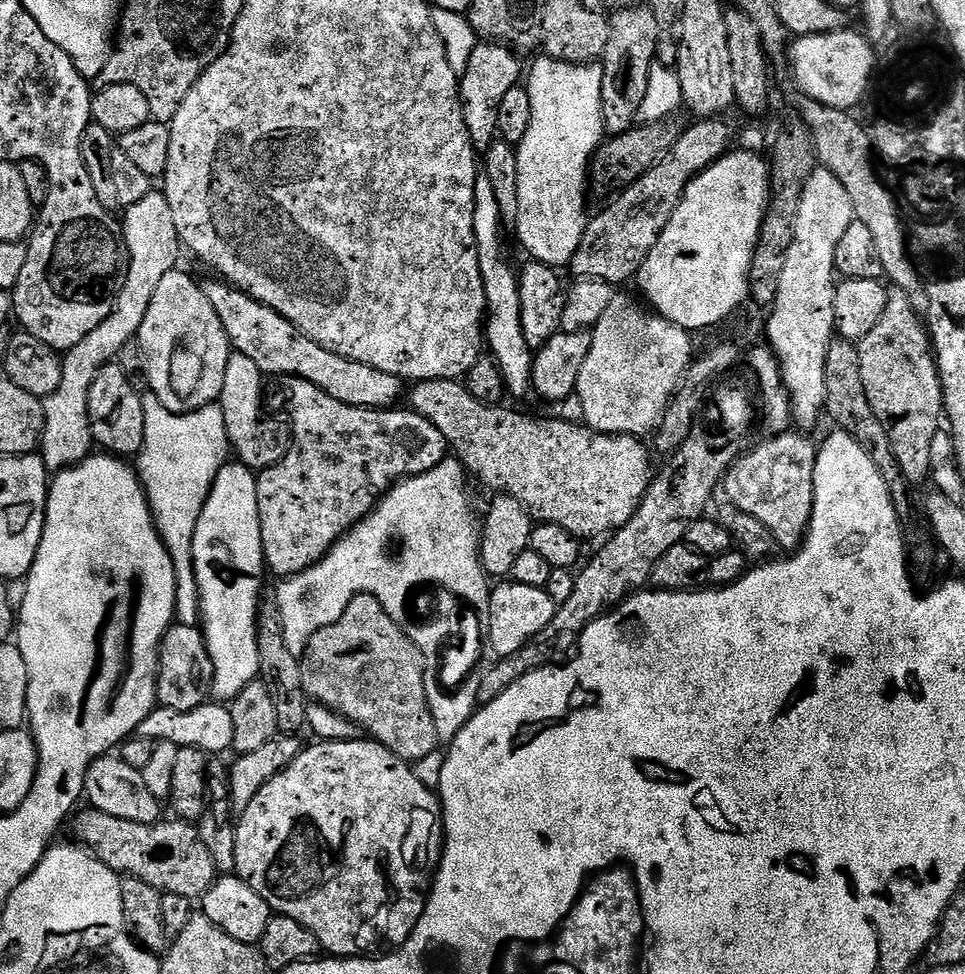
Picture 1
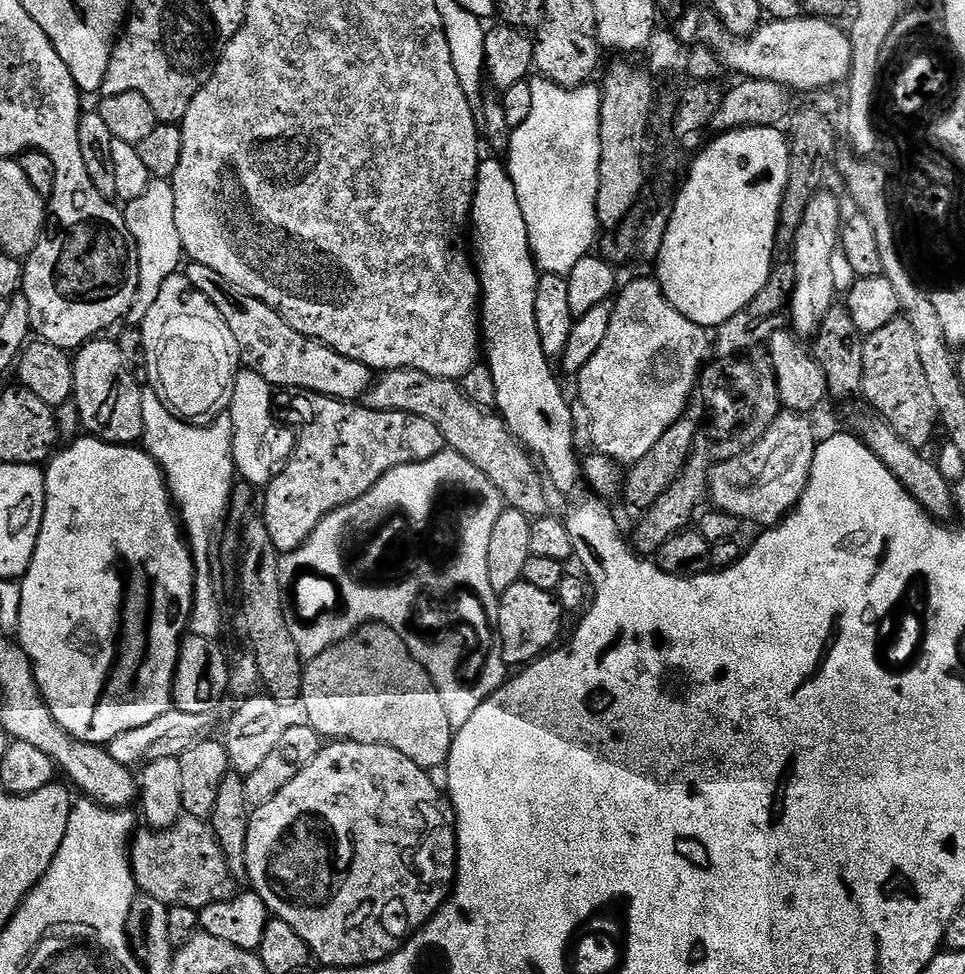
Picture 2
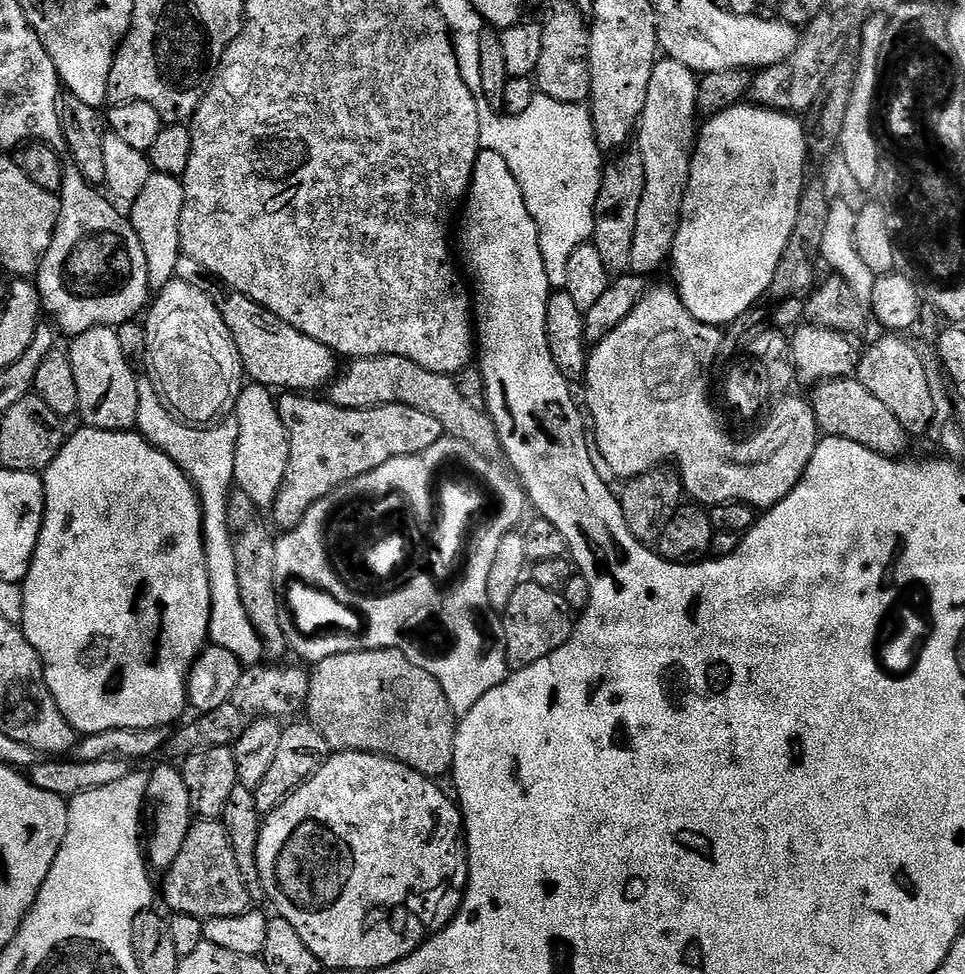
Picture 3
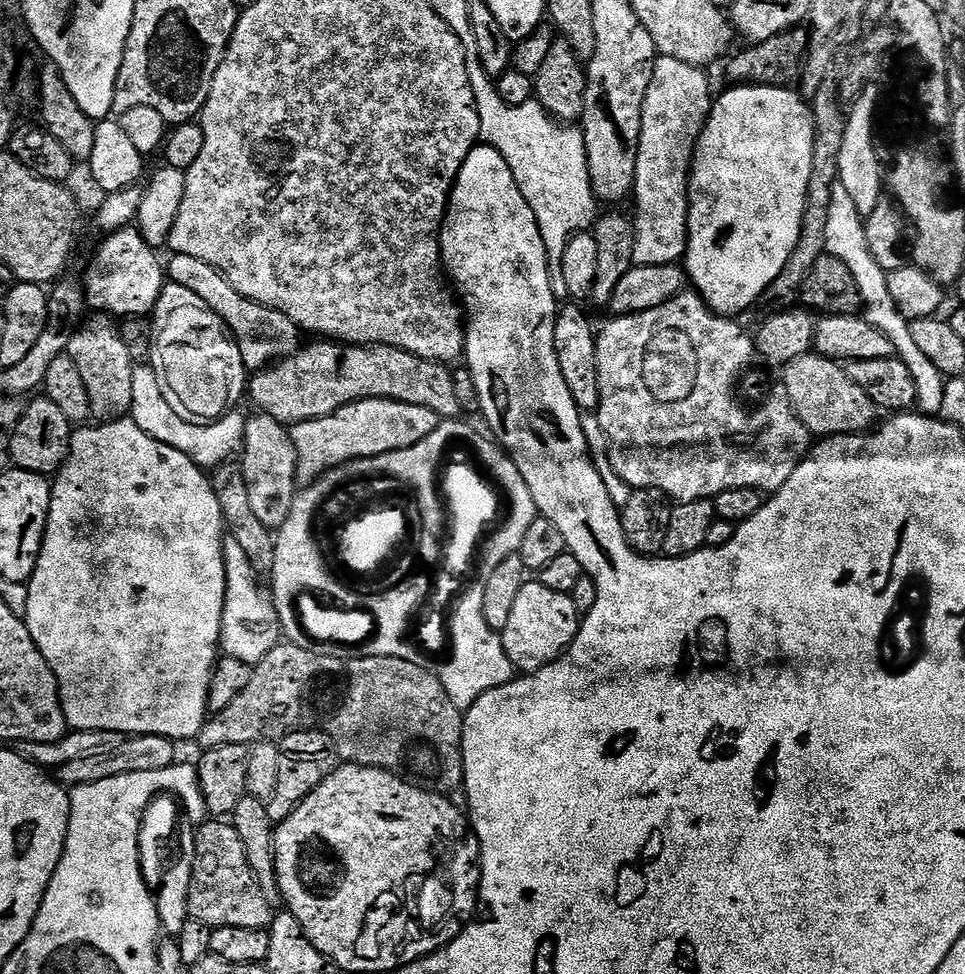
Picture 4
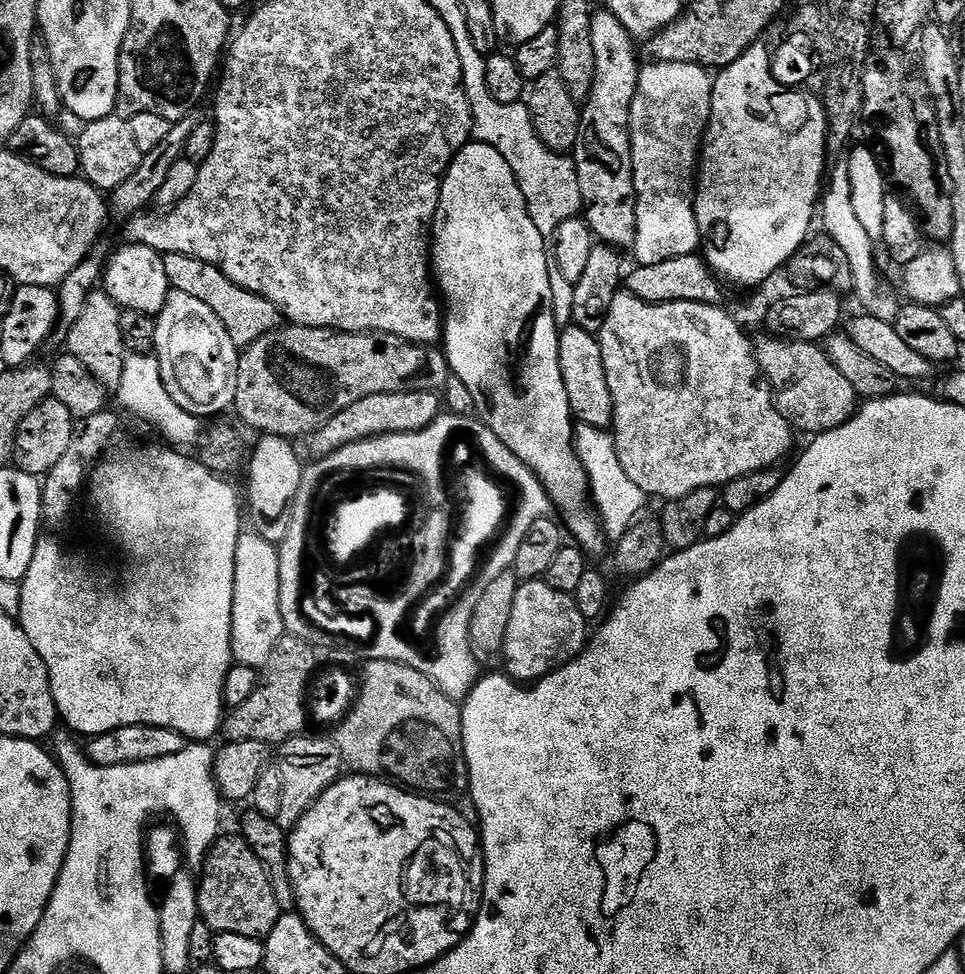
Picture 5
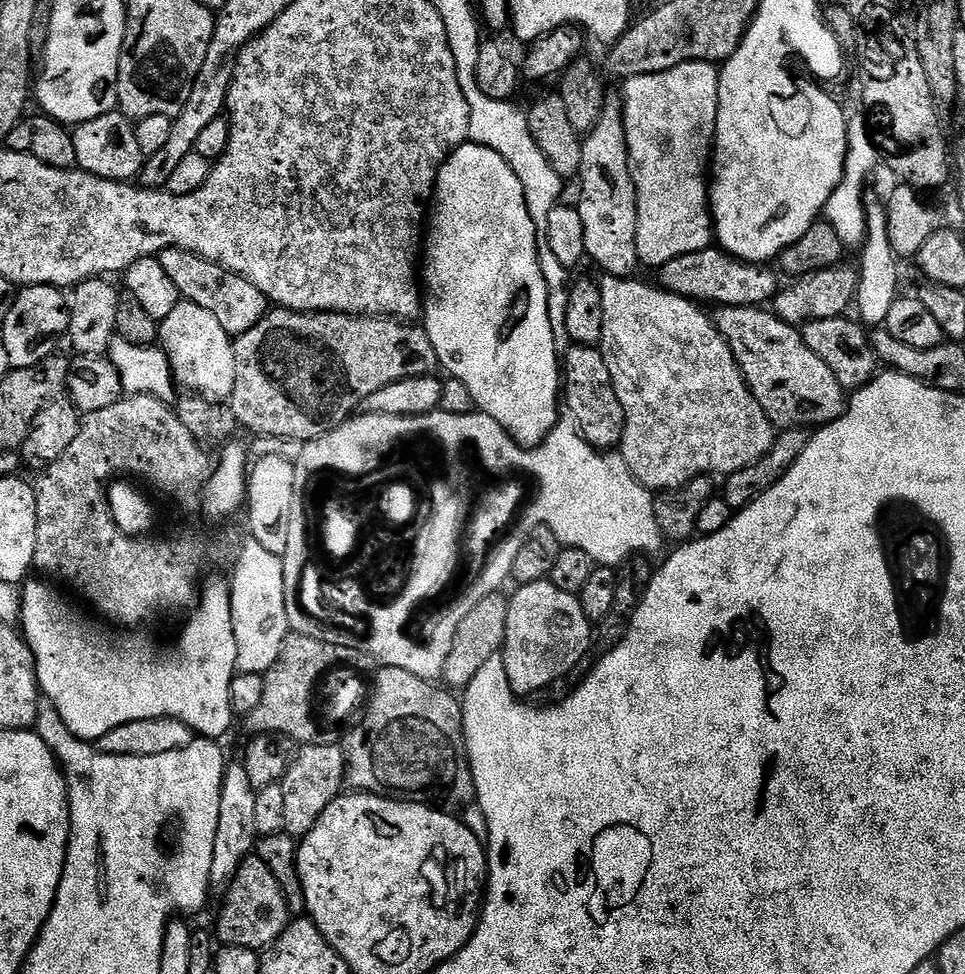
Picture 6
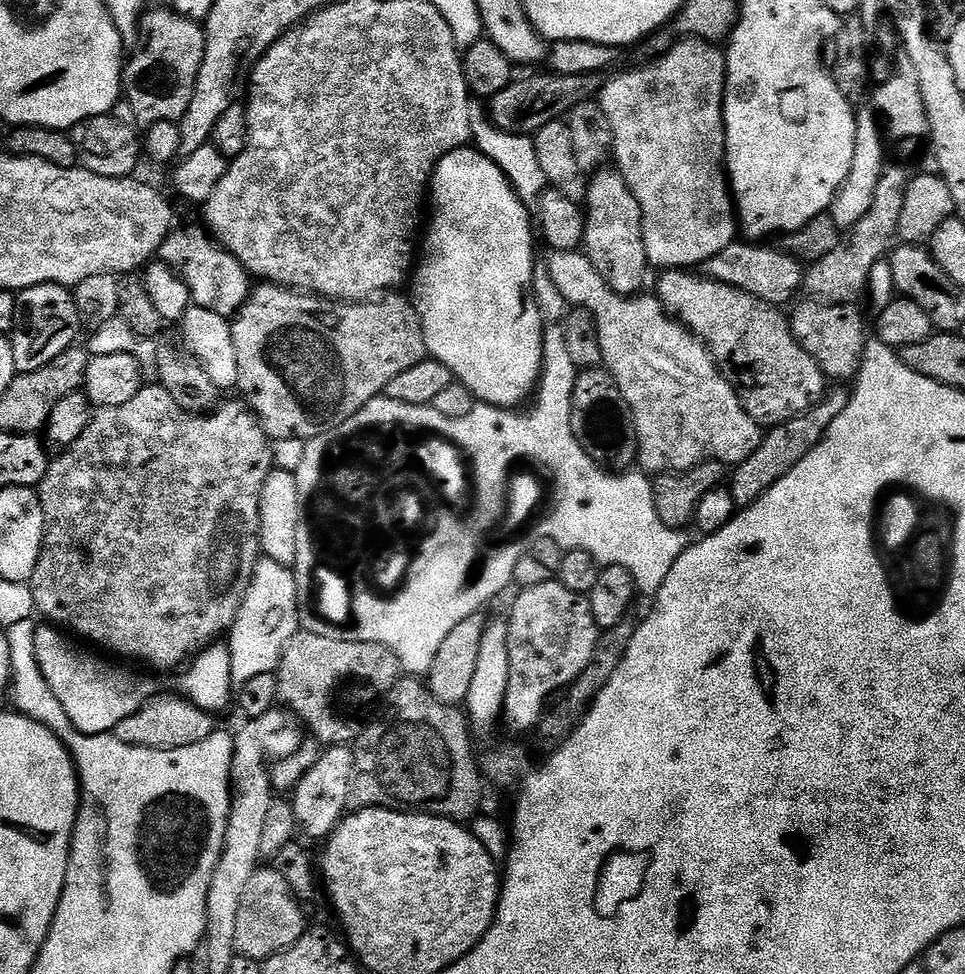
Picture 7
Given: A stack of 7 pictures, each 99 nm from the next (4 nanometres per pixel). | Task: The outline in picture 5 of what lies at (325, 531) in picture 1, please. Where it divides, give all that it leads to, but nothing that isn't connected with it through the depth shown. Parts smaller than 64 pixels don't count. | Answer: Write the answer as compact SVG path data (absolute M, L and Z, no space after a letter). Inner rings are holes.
M399 392L398 394L370 394L370 398L362 398L362 402L354 402L354 406L346 406L330 422L316 429L310 437L312 456L319 458L329 456L342 446L363 442L375 436L386 434L410 434L426 430L442 414L442 400L434 392Z

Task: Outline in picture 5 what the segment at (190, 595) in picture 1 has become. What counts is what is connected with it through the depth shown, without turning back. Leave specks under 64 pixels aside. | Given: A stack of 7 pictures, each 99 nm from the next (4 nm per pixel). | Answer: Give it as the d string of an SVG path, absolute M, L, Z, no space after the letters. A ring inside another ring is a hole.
M137 352L125 355L124 365L122 366L122 382L114 389L114 396L120 399L120 404L132 416L137 416L140 420L145 420L152 428L157 428L162 435L165 436L167 443L172 446L184 446L180 444L195 445L202 436L201 417L190 414L186 410L182 410L182 406L178 406L178 402L174 402L174 398L170 398L170 394L166 390L166 386L162 382L162 370L158 366L155 355L138 354ZM255 534L241 535L234 566L232 659L242 666L263 669L285 634L280 605L280 554L277 545Z

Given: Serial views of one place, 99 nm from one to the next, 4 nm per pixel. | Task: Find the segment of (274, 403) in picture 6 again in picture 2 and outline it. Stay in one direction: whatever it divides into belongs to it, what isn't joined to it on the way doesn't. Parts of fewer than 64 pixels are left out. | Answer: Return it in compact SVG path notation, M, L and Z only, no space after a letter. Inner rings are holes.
M399 368L379 373L362 400L375 412L409 412L418 418L426 418L426 422L434 422L434 426L442 430L445 445L462 454L462 458L474 462L474 466L478 466L478 470L498 486L507 507L516 508L530 518L545 515L545 481L538 471L537 461L512 435L504 419L495 411L474 406L457 381L434 378L422 374L422 370Z

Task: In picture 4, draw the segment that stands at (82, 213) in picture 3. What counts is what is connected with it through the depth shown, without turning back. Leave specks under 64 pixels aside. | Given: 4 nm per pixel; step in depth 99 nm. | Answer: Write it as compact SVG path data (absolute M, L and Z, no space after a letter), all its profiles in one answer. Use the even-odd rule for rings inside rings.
M132 226L107 233L103 239L82 279L87 307L112 318L151 317L166 283L166 268L156 257L157 249L150 247Z

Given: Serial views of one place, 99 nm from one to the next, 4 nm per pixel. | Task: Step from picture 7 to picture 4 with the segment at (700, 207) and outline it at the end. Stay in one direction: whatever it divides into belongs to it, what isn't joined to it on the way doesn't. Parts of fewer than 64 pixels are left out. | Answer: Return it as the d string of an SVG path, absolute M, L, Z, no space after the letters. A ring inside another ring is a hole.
M660 56L652 71L652 81L646 90L646 102L642 106L640 141L636 151L636 241L633 265L674 264L683 261L684 253L688 251L688 178L692 175L692 155L696 149L696 140L702 134L714 99L714 91L708 85L708 76L704 72L707 71L703 67L678 62L678 58L669 56Z

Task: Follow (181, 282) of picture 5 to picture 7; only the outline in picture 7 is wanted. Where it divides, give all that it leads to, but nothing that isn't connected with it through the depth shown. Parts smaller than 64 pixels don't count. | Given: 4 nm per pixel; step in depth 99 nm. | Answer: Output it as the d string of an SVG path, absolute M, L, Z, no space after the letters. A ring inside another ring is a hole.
M174 230L162 242L158 253L159 263L170 266L175 276L181 276L192 295L192 304L202 310L210 310L219 316L235 317L240 307L248 301L250 277L248 271L210 238L207 231L180 232Z

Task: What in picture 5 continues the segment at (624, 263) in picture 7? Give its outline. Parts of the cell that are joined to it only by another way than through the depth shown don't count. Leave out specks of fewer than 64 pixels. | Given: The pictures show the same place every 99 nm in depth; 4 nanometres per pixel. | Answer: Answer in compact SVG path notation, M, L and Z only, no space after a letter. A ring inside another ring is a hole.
M593 11L590 34L594 41L594 86L582 106L580 143L574 152L580 204L584 208L582 219L599 243L628 250L636 240L630 118L642 60L636 57L637 41L613 12Z

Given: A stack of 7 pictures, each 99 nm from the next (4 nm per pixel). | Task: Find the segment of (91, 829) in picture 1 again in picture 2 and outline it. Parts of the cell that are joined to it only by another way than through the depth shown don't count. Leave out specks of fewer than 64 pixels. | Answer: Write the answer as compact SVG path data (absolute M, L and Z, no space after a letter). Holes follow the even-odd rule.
M185 814L174 826L143 831L137 831L130 841L132 877L143 895L158 898L158 902L169 906L190 906L197 910L236 895L238 885L232 879L230 866L226 866L226 854L222 854L222 846L218 846L218 838L208 820L199 820Z

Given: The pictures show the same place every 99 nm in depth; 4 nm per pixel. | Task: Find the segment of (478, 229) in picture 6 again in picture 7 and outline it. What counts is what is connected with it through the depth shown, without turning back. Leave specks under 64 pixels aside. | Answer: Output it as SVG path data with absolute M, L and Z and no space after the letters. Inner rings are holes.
M472 146L455 148L437 162L430 181L430 208L431 204L432 221L429 224L427 221L422 236L422 255L410 276L410 299L420 315L428 356L448 367L453 377L465 384L479 403L515 409L523 405L520 403L537 385L546 327L533 295L529 205L516 195L507 174Z

